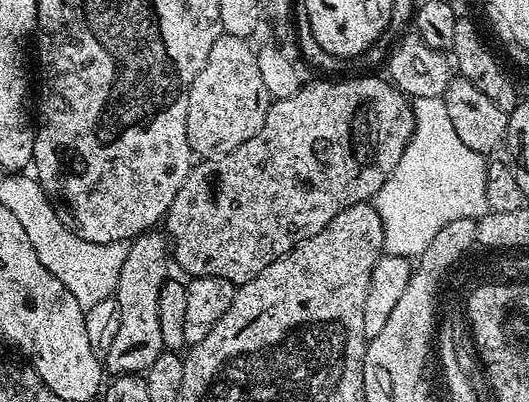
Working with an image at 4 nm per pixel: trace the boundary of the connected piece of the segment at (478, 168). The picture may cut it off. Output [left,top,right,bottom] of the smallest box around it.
[373,98,489,260]

